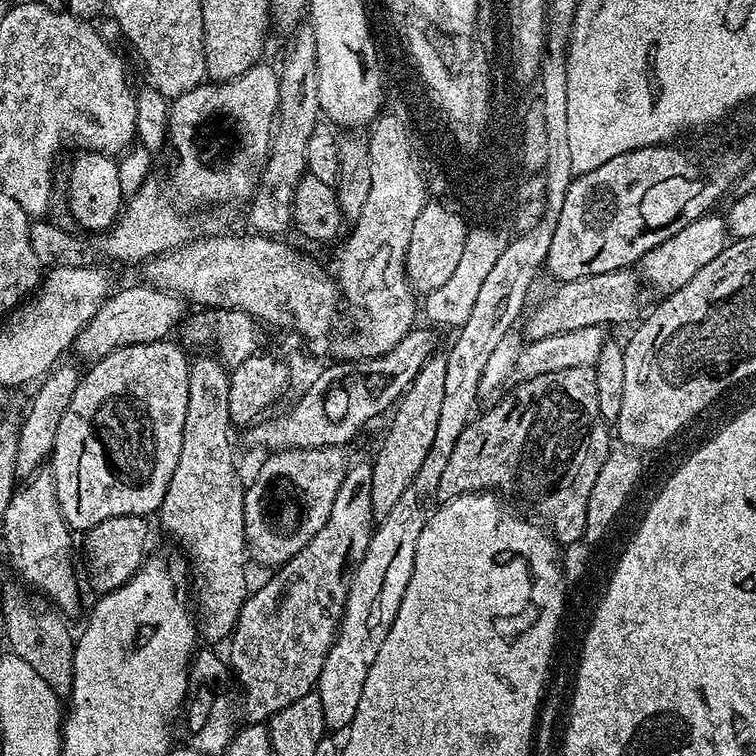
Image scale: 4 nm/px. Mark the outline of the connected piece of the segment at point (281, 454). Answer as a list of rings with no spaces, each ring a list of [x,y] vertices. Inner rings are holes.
[[[340,446],[333,448],[281,448],[273,451],[264,460],[264,465],[256,472],[256,477],[250,480],[244,494],[244,542],[246,552],[264,568],[279,569],[330,518],[330,506],[334,506],[334,494],[338,494],[338,486],[342,486],[342,478],[348,473],[349,457],[344,457],[345,449]],[[288,508],[288,524],[280,520],[280,512]]]

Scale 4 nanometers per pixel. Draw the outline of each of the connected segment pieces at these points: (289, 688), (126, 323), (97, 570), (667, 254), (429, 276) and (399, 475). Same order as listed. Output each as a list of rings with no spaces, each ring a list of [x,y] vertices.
[[[268,580],[257,592],[255,589],[244,599],[238,622],[226,644],[226,663],[234,680],[240,683],[240,688],[244,691],[242,716],[247,723],[264,724],[274,714],[278,714],[278,710],[290,706],[290,702],[298,702],[298,698],[314,691],[322,674],[322,662],[326,662],[326,654],[330,654],[330,646],[336,640],[336,632],[344,616],[344,603],[349,594],[350,586],[347,582],[275,584]]]
[[[147,282],[132,284],[121,292],[113,291],[92,318],[85,323],[74,343],[74,351],[87,362],[95,362],[106,358],[119,348],[145,344],[165,339],[172,327],[185,319],[185,301],[181,297],[165,292],[162,288],[154,288]]]
[[[119,515],[100,521],[83,533],[82,550],[84,552],[84,566],[89,586],[97,595],[104,595],[122,587],[140,571],[146,559],[148,550],[149,519],[138,515]]]
[[[709,214],[690,222],[690,226],[685,226],[683,230],[678,230],[674,238],[666,238],[662,246],[654,246],[638,265],[639,275],[645,285],[653,284],[660,291],[660,294],[677,292],[702,266],[706,266],[713,258],[718,258],[722,254],[725,244],[729,243],[730,233],[728,225],[723,215]]]
[[[425,203],[418,218],[414,218],[414,231],[410,234],[410,246],[406,250],[406,266],[404,268],[408,272],[408,283],[420,294],[438,290],[438,286],[442,286],[442,282],[446,282],[446,278],[450,278],[450,274],[454,274],[454,270],[458,267],[458,261],[462,258],[462,246],[466,246],[466,238],[470,231],[469,225],[464,225],[463,218],[454,209],[447,208],[444,205],[446,203],[432,203]]]
[[[438,350],[410,382],[404,395],[396,401],[391,413],[392,425],[376,452],[376,457],[370,460],[372,477],[370,478],[370,502],[373,517],[379,518],[390,514],[406,486],[414,482],[418,469],[426,454],[430,454],[430,445],[434,442],[434,433],[438,430],[438,417],[442,411],[442,394],[446,390],[447,355]]]

